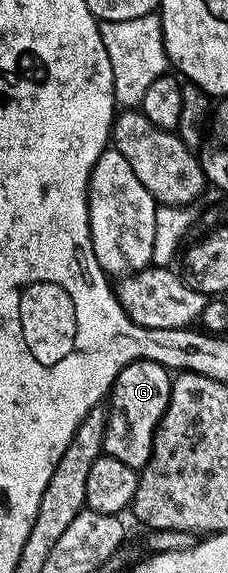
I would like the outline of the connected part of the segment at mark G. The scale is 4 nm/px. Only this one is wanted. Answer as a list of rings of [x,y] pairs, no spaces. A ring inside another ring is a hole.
[[[134,360],[123,367],[109,393],[109,411],[103,443],[106,455],[117,458],[117,462],[125,462],[125,466],[136,470],[142,470],[147,465],[155,431],[169,406],[172,379],[169,369],[152,360]]]

